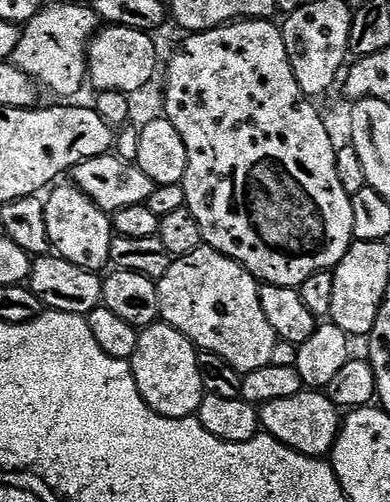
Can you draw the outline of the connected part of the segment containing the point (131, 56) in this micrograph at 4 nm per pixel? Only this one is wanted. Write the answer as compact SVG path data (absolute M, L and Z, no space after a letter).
M106 26L99 29L89 46L89 85L95 86L95 91L111 90L127 96L134 96L137 90L142 90L154 78L158 70L158 46L151 35L145 30L124 28L123 26Z

